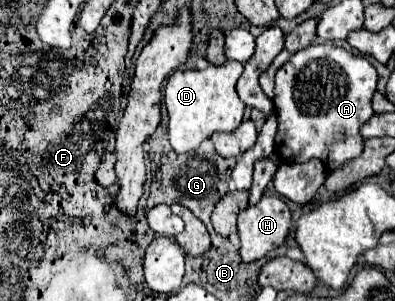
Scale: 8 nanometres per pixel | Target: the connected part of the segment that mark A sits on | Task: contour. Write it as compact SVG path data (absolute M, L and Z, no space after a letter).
M311 44L305 50L293 54L275 76L275 116L277 116L277 136L275 152L285 164L301 164L309 160L321 160L329 172L343 168L349 160L363 154L363 138L359 128L373 116L373 94L377 90L377 70L365 56L355 56L345 48L335 44Z

